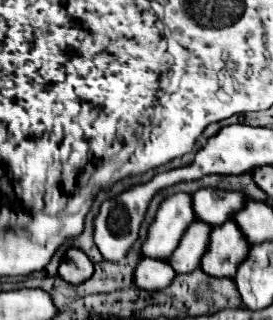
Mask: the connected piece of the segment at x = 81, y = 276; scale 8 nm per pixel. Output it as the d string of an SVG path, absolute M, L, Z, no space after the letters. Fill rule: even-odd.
M70 248L58 268L58 274L62 278L66 278L66 282L74 282L74 284L82 284L84 280L90 278L94 270L94 264L90 262L90 258L78 250L78 248Z

